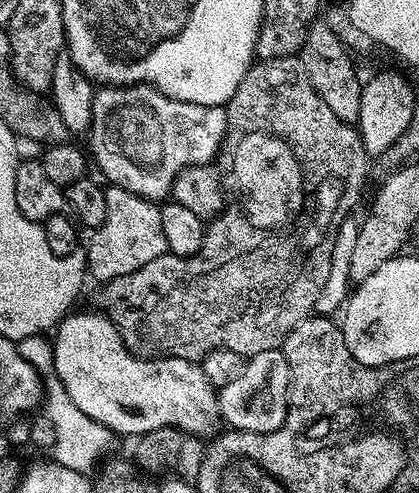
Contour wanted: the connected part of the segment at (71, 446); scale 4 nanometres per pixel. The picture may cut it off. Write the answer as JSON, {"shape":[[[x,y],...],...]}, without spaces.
{"shape":[[[45,334],[27,336],[17,342],[19,354],[40,374],[42,384],[42,411],[54,426],[54,447],[50,450],[51,458],[57,465],[69,467],[79,473],[87,474],[99,464],[100,458],[107,456],[111,450],[114,435],[104,425],[92,420],[75,407],[66,394],[65,385],[58,379],[54,367],[53,340]]]}

